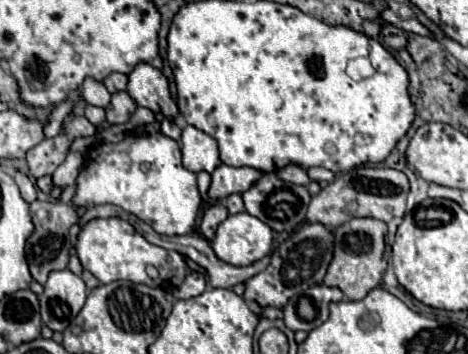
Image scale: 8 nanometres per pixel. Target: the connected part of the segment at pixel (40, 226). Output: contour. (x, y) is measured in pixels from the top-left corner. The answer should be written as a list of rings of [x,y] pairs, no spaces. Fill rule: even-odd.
[[[35,200],[31,204],[31,216],[33,216],[33,224],[35,230],[29,236],[27,244],[25,244],[25,254],[27,254],[27,264],[31,270],[31,276],[39,282],[45,284],[49,272],[53,270],[65,270],[69,264],[69,228],[79,220],[75,208],[71,204],[63,204],[63,202],[39,202]]]

